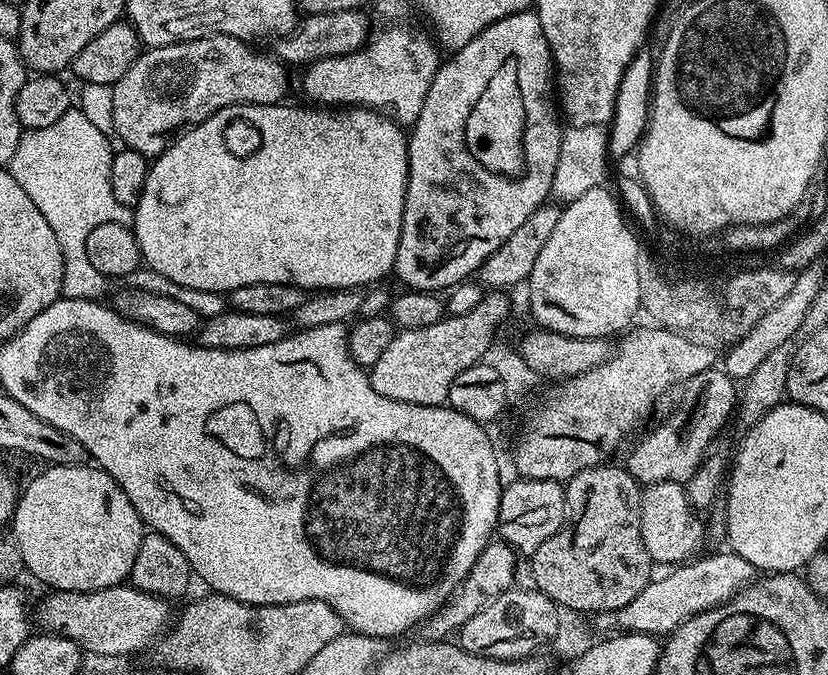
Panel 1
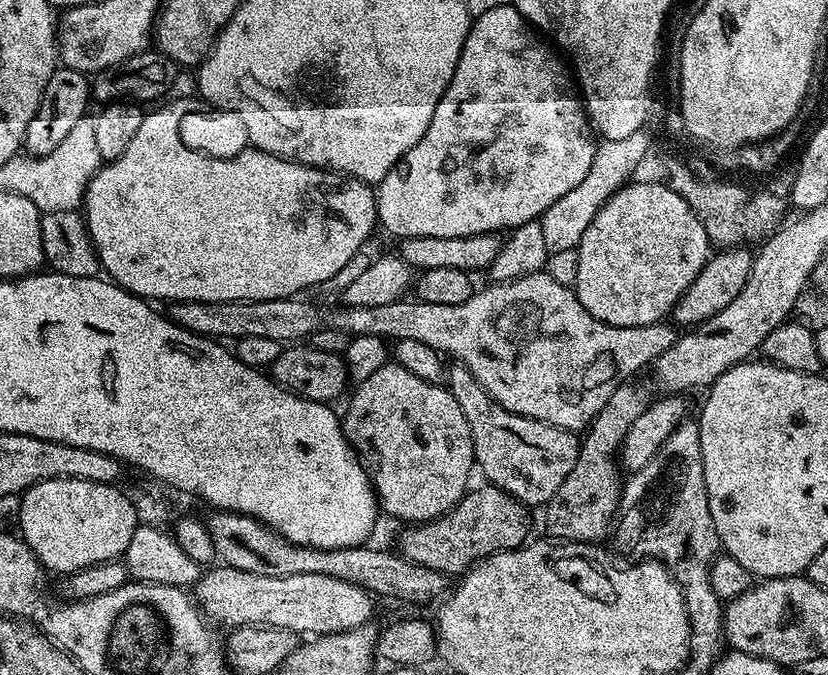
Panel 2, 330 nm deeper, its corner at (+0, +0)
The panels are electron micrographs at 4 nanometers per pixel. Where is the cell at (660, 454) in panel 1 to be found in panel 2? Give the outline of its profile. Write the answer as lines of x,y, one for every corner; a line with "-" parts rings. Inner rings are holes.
459,362
447,369
446,387
454,402
458,402
462,414
466,414
476,455
474,464
478,472
488,479
485,481
491,487
510,494
519,504
547,505
554,498
558,486
566,482
566,474
574,470
581,437
565,428
506,410
506,406
494,402
494,398
486,394
478,378
474,378
474,374

